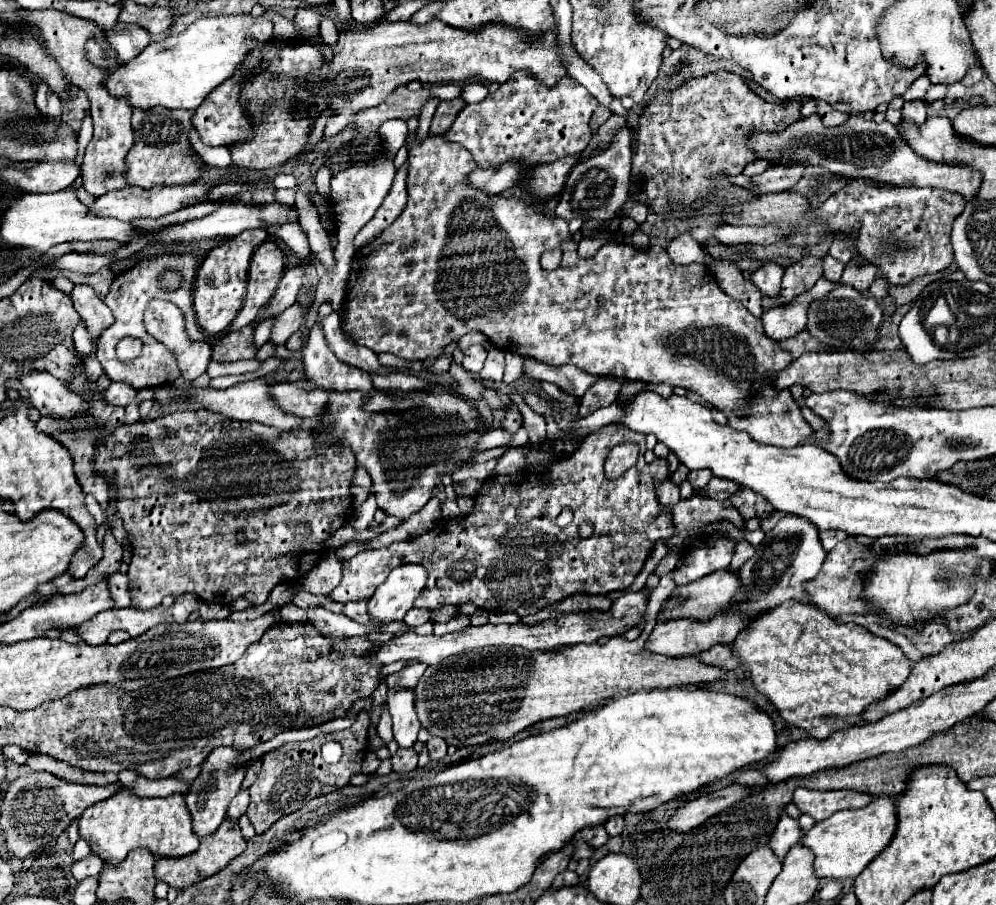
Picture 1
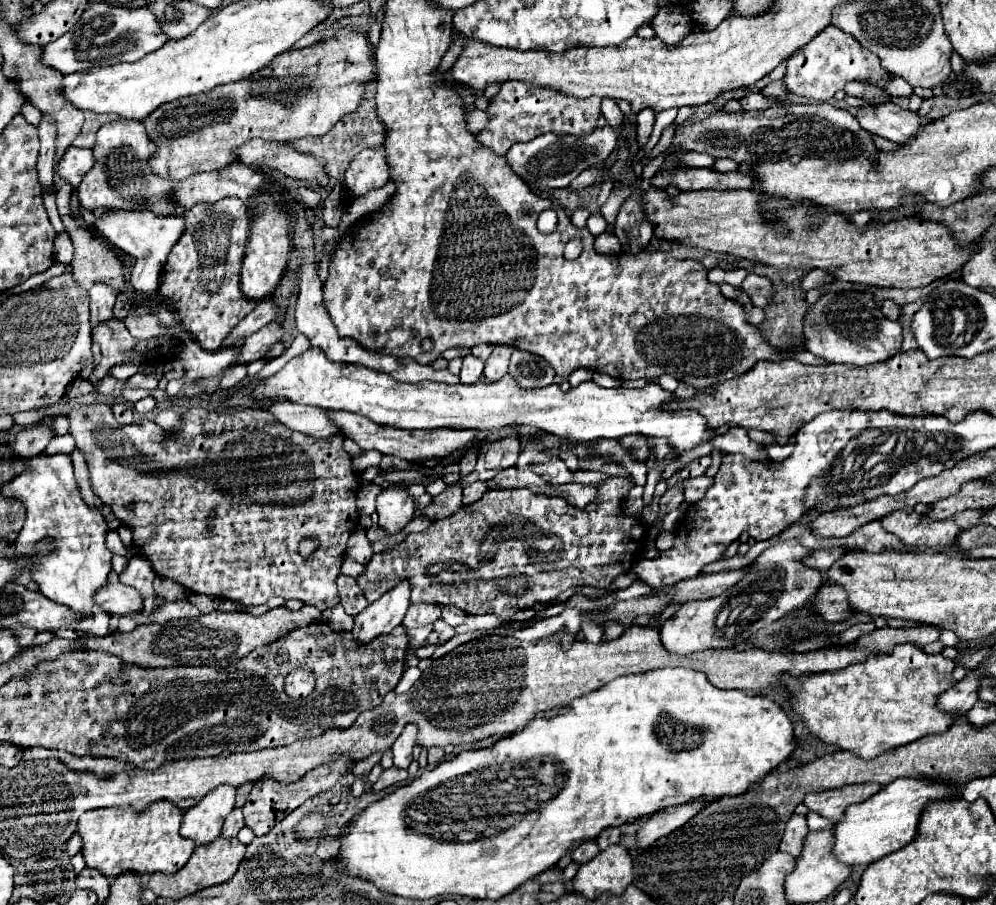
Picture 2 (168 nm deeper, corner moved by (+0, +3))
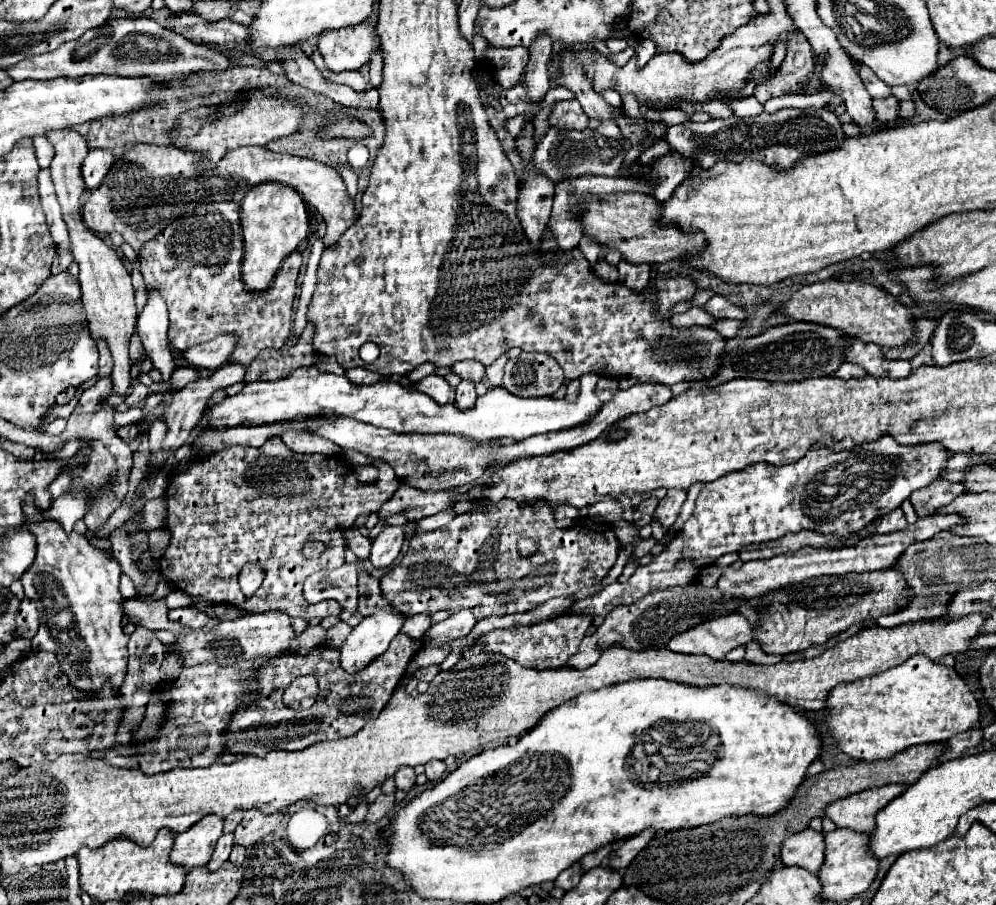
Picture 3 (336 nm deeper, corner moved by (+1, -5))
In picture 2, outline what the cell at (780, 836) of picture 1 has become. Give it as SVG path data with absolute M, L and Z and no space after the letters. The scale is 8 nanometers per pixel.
M797 813L791 815L791 819L787 821L787 827L785 827L779 851L785 851L785 853L791 853L791 855L799 857L801 851L803 851L807 833L809 833L809 827L807 827L805 815L797 815Z

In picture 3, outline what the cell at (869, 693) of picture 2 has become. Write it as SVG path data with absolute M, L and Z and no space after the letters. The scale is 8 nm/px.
M914 655L880 675L834 687L824 709L824 723L846 755L856 761L880 761L912 745L948 741L956 733L978 727L980 709L952 667Z

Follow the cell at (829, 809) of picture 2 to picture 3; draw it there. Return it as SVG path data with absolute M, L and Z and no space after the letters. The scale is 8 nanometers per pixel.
M884 785L866 789L858 795L850 795L846 799L838 799L830 803L824 811L824 817L832 819L836 827L870 833L874 829L874 815L888 805L894 797L904 791L906 785Z

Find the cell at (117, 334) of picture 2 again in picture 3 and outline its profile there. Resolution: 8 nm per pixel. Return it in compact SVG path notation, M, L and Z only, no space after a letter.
M102 377L94 383L94 387L86 389L72 411L68 425L62 433L62 439L102 439L114 435L114 405L106 403L106 397L114 395L114 387L110 387L110 379Z

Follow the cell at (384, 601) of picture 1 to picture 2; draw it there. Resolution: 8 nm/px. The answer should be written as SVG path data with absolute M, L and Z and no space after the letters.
M401 581L395 589L387 591L387 595L369 603L359 615L355 615L355 625L351 629L353 639L365 645L375 637L387 635L397 625L401 625L409 609L409 591L411 589L407 581Z

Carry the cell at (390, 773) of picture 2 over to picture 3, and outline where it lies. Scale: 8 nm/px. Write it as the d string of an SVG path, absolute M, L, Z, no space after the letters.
M390 793L390 795L380 795L374 803L370 803L370 809L368 809L368 815L366 815L366 821L378 821L378 819L382 819L388 811L394 811L396 809L396 797L394 797L394 793Z

